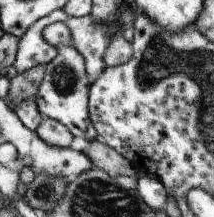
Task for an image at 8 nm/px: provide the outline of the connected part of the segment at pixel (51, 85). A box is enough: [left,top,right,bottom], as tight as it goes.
[35,22,104,142]

